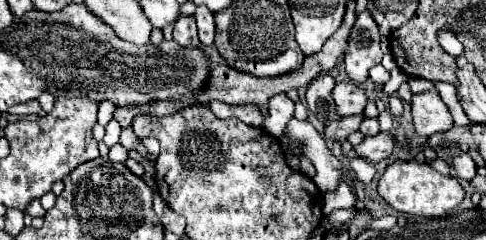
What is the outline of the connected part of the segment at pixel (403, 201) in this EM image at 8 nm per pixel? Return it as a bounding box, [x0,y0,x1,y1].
[378,161,464,217]

